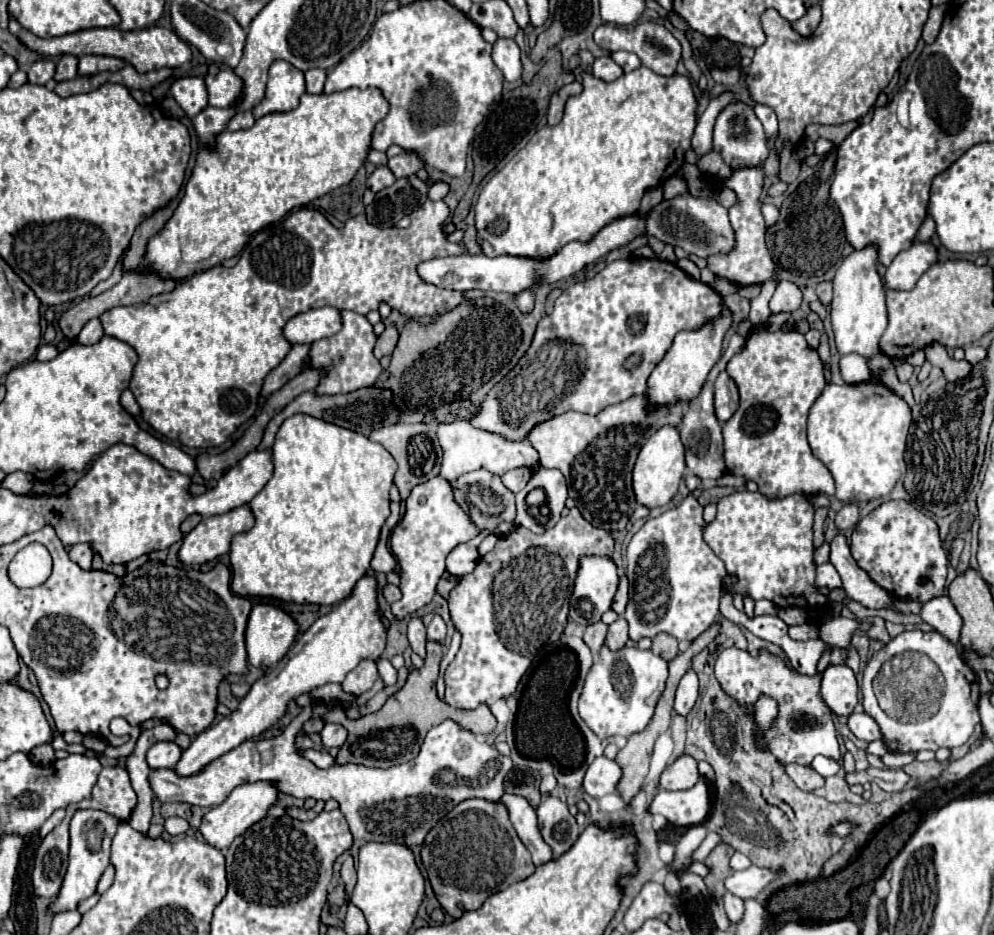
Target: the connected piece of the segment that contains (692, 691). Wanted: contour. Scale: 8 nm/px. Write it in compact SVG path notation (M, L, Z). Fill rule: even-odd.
M690 668L690 670L682 676L682 680L680 680L680 684L678 684L674 710L676 710L678 714L684 714L684 716L686 716L686 714L692 710L696 698L698 698L698 676L696 676L696 672Z

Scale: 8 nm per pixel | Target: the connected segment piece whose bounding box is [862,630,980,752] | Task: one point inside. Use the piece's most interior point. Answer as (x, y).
(947, 720)

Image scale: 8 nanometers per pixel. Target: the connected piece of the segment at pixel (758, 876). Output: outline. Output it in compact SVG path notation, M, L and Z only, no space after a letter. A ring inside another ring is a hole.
M750 866L750 868L742 870L742 872L732 872L724 880L724 888L726 888L726 892L746 900L746 898L754 898L774 878L776 878L774 872L770 872L766 868Z

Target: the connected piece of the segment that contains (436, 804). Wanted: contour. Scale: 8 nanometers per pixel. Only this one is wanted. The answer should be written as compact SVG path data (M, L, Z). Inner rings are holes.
M304 706L280 736L246 740L238 748L212 760L194 776L178 776L172 768L150 770L148 780L152 794L160 802L188 802L208 808L222 804L228 794L244 782L274 782L280 792L294 798L314 798L324 802L334 798L346 816L354 840L396 842L406 844L408 848L420 846L430 828L462 800L484 798L498 802L504 794L504 776L512 768L510 756L504 756L494 746L480 742L476 734L462 728L454 720L444 720L434 726L426 736L420 754L410 762L386 770L358 764L336 764L322 770L300 756L294 748L296 732L310 718L312 706ZM376 804L378 810L368 810Z

